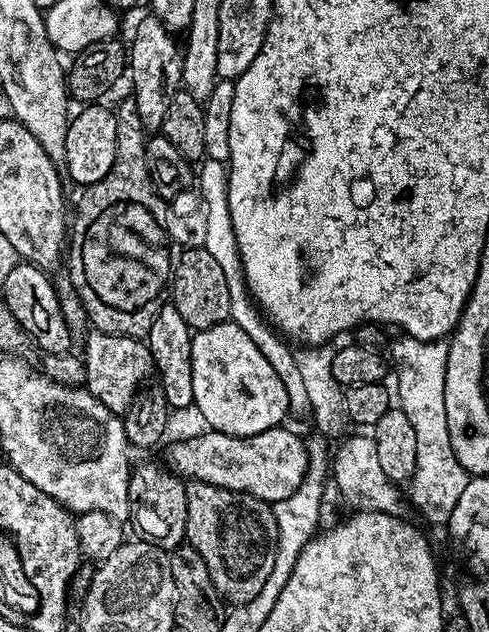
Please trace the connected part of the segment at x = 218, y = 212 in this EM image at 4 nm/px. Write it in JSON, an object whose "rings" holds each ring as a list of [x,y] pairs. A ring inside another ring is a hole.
{"rings":[[[209,159],[203,160],[202,163],[200,194],[206,207],[208,221],[204,248],[208,251],[208,255],[212,255],[212,259],[216,259],[216,264],[224,271],[224,280],[228,283],[228,295],[230,296],[230,320],[234,322],[236,327],[240,327],[240,331],[244,331],[244,335],[248,335],[248,339],[252,339],[252,343],[256,343],[260,355],[264,355],[264,359],[268,359],[268,364],[274,368],[276,375],[280,375],[280,383],[284,383],[284,391],[288,393],[290,413],[293,416],[306,417],[311,410],[308,394],[304,391],[303,377],[300,376],[299,368],[296,367],[294,362],[294,351],[289,344],[284,343],[283,338],[279,336],[262,310],[254,304],[254,299],[250,296],[250,289],[246,286],[246,277],[242,273],[242,260],[240,259],[236,235],[232,227],[232,215],[228,211],[227,166],[221,161],[211,161]]]}

